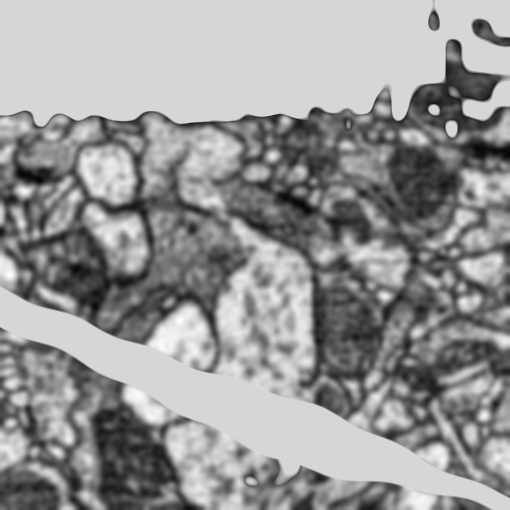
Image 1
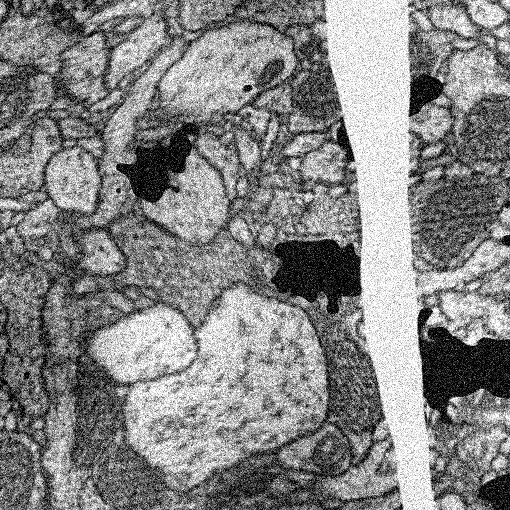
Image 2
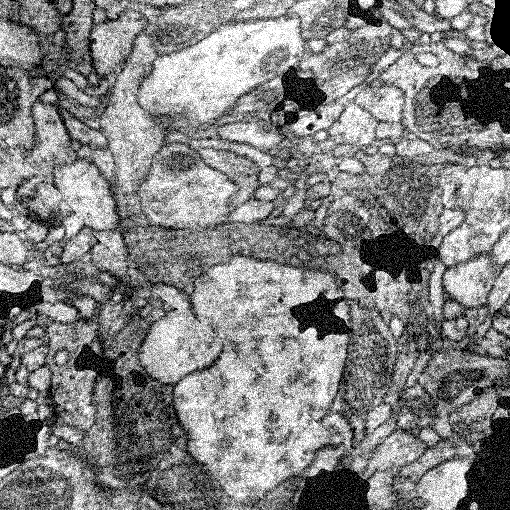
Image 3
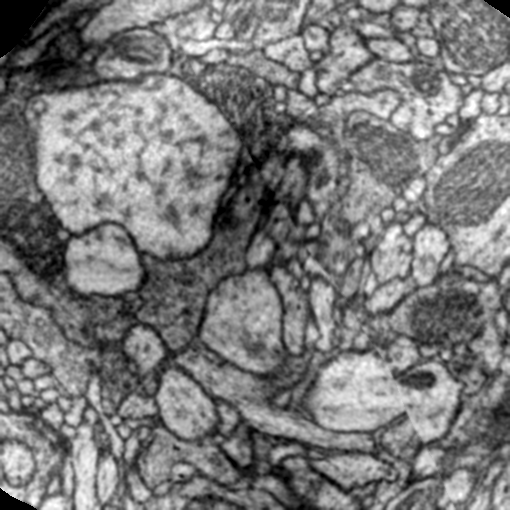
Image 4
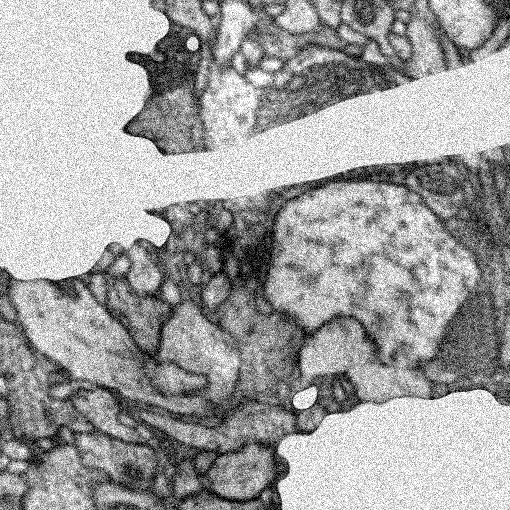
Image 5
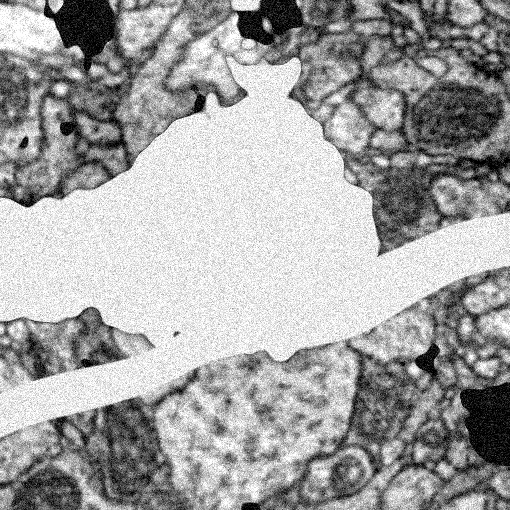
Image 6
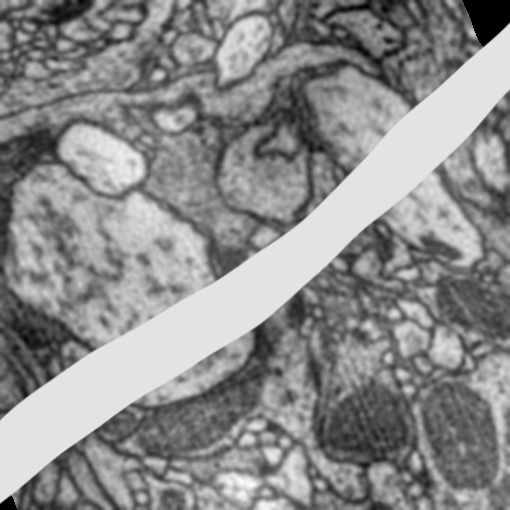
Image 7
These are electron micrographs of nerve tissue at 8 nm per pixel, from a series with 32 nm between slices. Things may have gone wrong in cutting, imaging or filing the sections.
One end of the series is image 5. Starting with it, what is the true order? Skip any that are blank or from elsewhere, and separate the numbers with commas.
5, 7, 2, 4, 1, 3, 6

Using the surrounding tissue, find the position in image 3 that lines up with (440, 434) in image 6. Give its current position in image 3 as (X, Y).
(420, 400)

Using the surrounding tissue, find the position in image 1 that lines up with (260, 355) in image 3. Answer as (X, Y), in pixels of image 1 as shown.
(270, 365)

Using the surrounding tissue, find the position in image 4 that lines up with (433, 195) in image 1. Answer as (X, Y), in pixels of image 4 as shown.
(382, 138)

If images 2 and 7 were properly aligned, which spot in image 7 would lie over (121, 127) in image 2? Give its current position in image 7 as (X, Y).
(296, 58)

